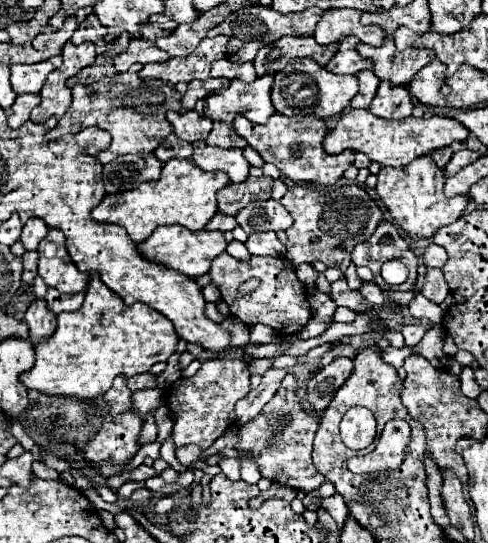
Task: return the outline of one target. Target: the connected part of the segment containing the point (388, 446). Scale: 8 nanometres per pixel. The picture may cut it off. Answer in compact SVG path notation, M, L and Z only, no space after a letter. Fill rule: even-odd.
M393 419L385 425L381 437L377 439L377 447L373 449L373 453L349 459L347 467L353 473L373 473L373 471L397 469L407 455L409 441L411 441L409 425L401 419Z

